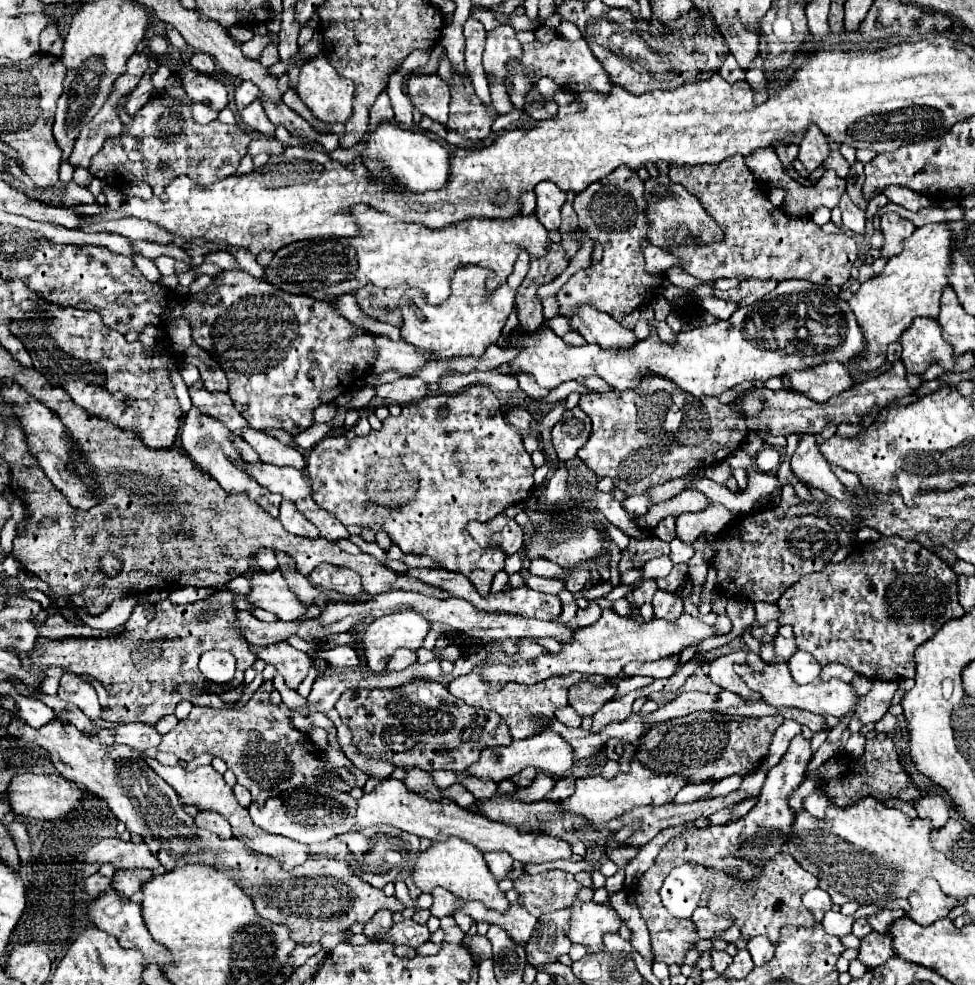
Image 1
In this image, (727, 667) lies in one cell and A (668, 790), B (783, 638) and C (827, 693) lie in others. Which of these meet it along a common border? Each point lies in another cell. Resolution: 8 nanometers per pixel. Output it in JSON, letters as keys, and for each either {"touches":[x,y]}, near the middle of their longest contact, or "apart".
{"A":"apart","B":"apart","C":{"touches":[744,681]}}

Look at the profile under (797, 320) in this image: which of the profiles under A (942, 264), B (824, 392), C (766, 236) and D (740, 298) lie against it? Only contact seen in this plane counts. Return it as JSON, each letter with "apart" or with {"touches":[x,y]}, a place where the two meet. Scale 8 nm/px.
{"A":{"touches":[860,328]},"B":{"touches":[818,365]},"C":{"touches":[805,280]},"D":{"touches":[761,298]}}

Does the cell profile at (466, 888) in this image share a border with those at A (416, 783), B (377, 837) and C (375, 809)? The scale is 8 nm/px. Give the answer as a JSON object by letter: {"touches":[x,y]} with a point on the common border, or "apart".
{"A":"apart","B":{"touches":[415,862]},"C":{"touches":[461,839]}}

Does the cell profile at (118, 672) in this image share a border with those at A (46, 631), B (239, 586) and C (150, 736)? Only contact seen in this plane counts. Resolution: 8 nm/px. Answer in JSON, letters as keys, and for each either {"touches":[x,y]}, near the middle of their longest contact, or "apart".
{"A":{"touches":[78,636]},"B":{"touches":[231,591]},"C":{"touches":[139,722]}}

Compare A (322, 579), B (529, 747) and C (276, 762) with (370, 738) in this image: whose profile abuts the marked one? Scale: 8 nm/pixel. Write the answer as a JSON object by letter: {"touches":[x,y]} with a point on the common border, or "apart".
{"A":"apart","B":{"touches":[487,748]},"C":"apart"}

